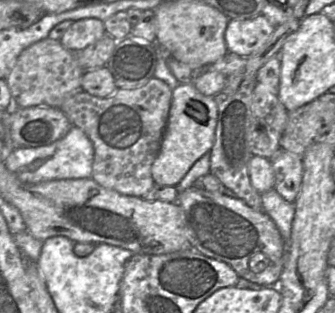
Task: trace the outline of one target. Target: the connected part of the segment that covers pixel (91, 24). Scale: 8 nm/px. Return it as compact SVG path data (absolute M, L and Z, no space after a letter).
M96 18L74 21L60 39L64 48L80 52L106 34L104 22Z

